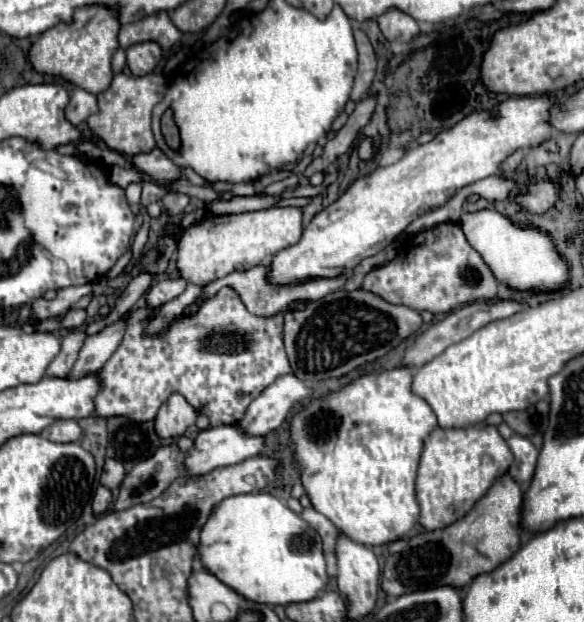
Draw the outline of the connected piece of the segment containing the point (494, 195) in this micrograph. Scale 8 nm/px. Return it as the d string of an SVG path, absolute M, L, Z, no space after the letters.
M492 175L492 177L486 177L484 181L472 183L466 189L470 189L472 193L476 193L488 201L506 201L518 189L518 183L514 179L504 179L500 175Z

